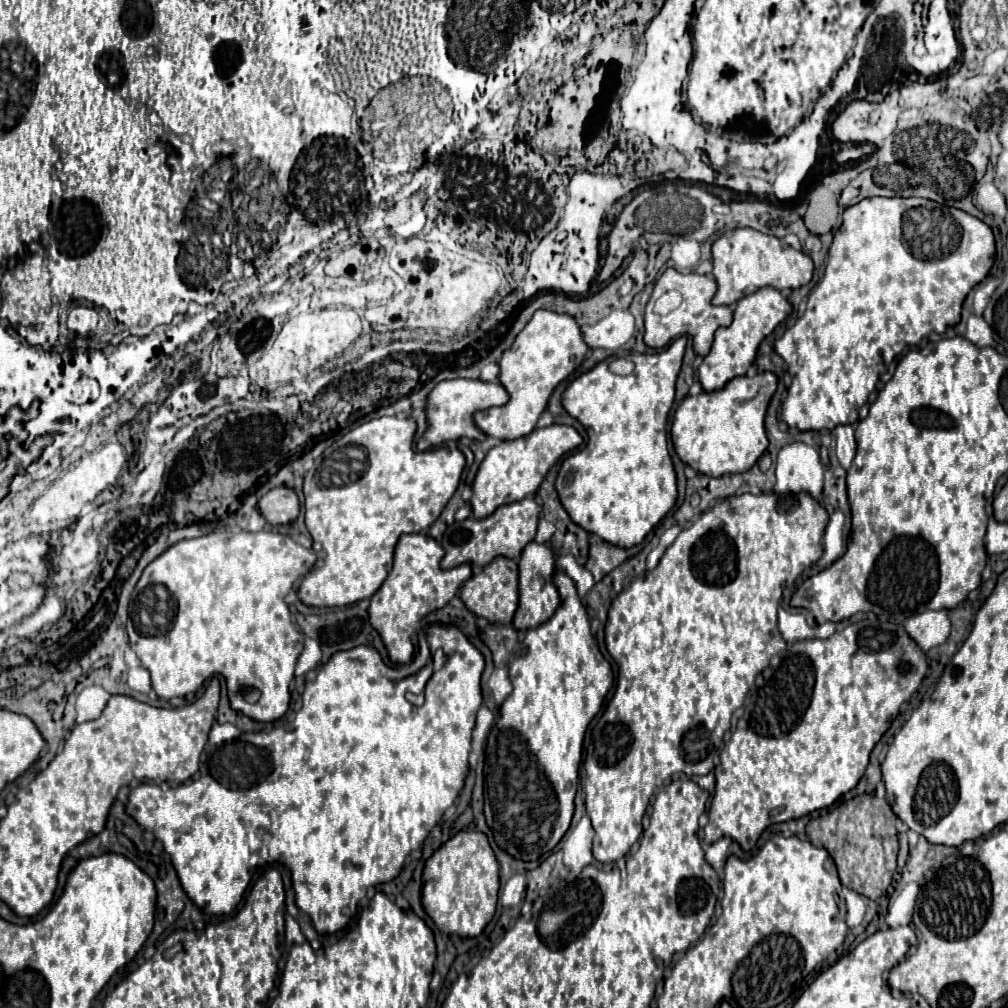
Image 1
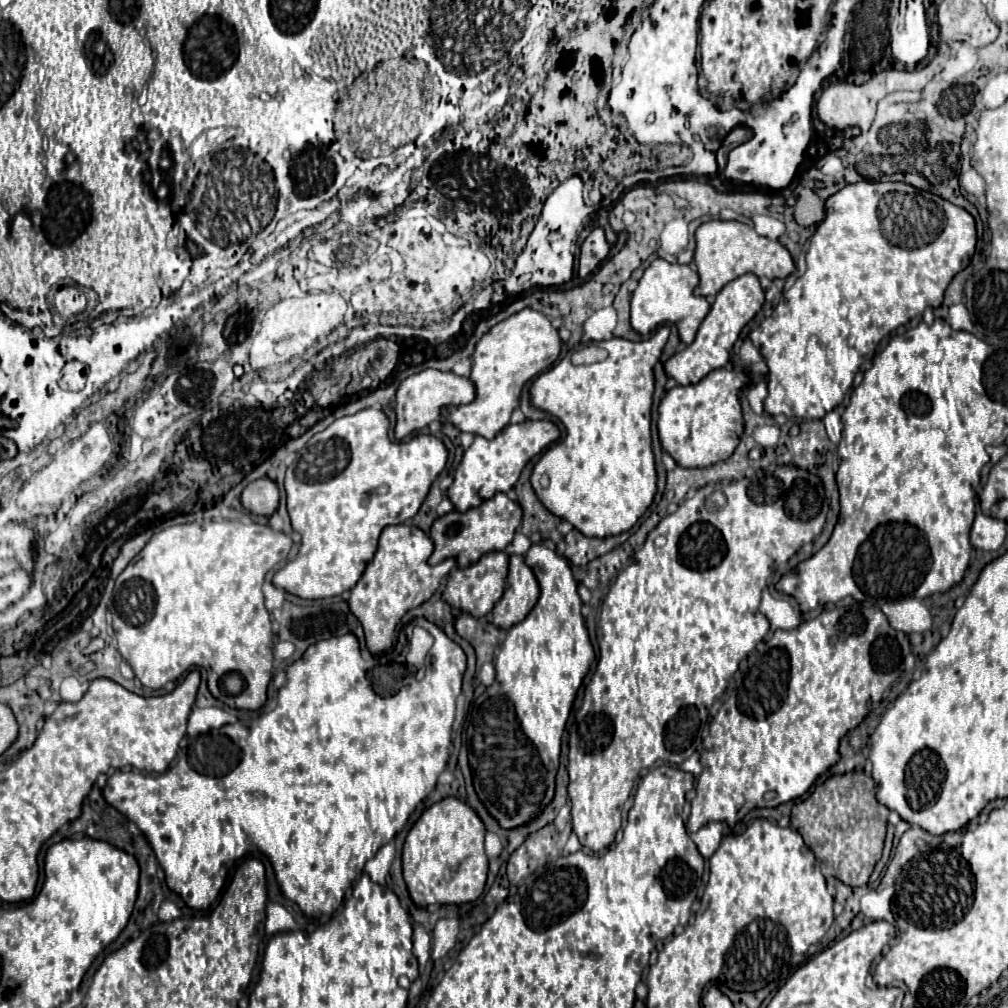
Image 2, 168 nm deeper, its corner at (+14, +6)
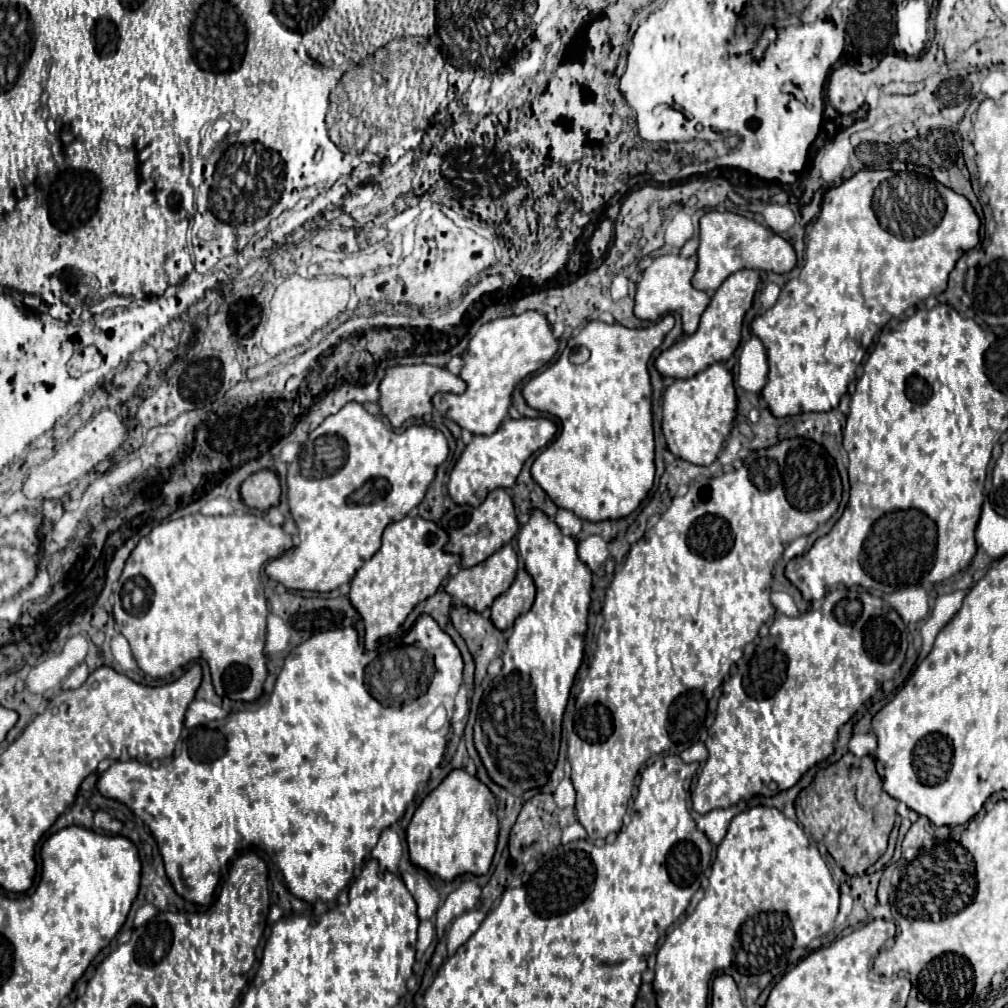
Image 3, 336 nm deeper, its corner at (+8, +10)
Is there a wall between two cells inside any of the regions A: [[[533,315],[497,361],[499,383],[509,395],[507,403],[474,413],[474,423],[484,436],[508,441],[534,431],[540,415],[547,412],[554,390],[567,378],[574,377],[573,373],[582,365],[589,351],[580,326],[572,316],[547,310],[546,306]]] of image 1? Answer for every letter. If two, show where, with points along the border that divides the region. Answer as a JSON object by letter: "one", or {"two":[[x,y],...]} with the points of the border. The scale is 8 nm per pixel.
{"A":"one"}

